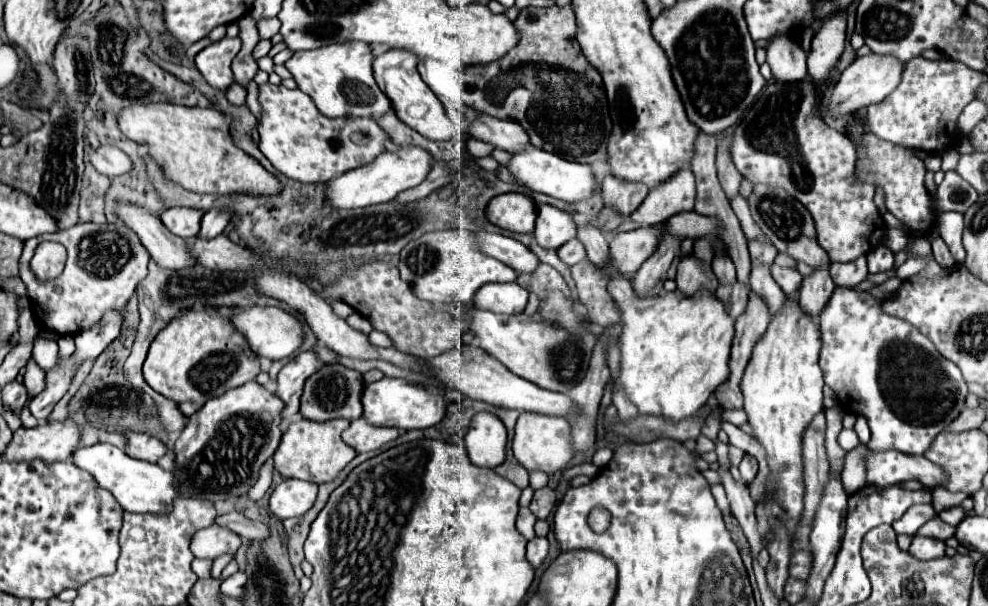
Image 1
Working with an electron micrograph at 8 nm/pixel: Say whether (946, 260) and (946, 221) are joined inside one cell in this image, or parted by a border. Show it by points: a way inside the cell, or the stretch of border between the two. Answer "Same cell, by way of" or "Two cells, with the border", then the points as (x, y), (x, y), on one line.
Two cells, with the border (936, 235), (941, 237), (945, 244), (949, 246), (949, 250), (956, 263)

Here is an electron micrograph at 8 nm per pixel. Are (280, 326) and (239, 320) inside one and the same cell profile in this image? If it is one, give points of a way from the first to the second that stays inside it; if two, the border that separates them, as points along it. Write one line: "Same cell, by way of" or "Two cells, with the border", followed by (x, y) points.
Same cell, by way of (260, 332)

